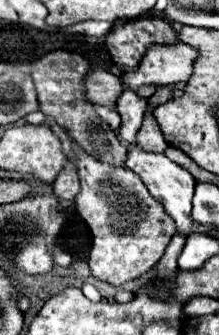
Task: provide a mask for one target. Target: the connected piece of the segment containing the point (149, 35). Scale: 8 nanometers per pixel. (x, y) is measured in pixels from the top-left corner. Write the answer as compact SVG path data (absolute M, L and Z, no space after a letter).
M153 16L153 18L135 18L135 20L117 20L109 30L105 44L119 72L137 70L143 54L155 44L177 44L177 32L171 22Z

